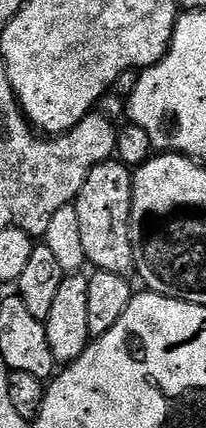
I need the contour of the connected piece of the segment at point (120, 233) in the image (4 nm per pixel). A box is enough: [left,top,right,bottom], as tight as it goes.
[75,158,134,277]

